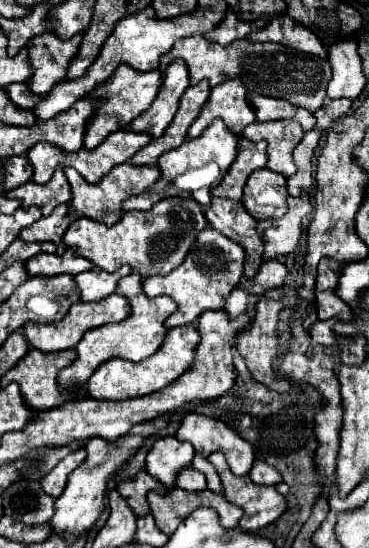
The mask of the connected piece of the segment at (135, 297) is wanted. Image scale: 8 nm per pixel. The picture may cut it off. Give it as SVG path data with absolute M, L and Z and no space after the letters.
M136 272L128 274L126 278L122 278L118 282L116 292L130 300L130 308L132 308L130 316L126 320L118 322L118 324L106 324L106 326L92 328L90 332L86 332L86 336L82 336L82 340L74 348L76 350L76 360L68 368L58 372L58 380L56 382L58 382L60 388L70 390L70 392L80 392L84 388L86 380L94 374L94 370L100 364L104 364L106 360L124 358L124 360L130 360L130 362L140 362L146 356L152 356L160 348L160 344L164 340L164 334L168 332L166 326L164 326L164 320L176 310L176 304L168 296L146 298L144 292L142 292L140 282L142 282L142 276L138 276Z

